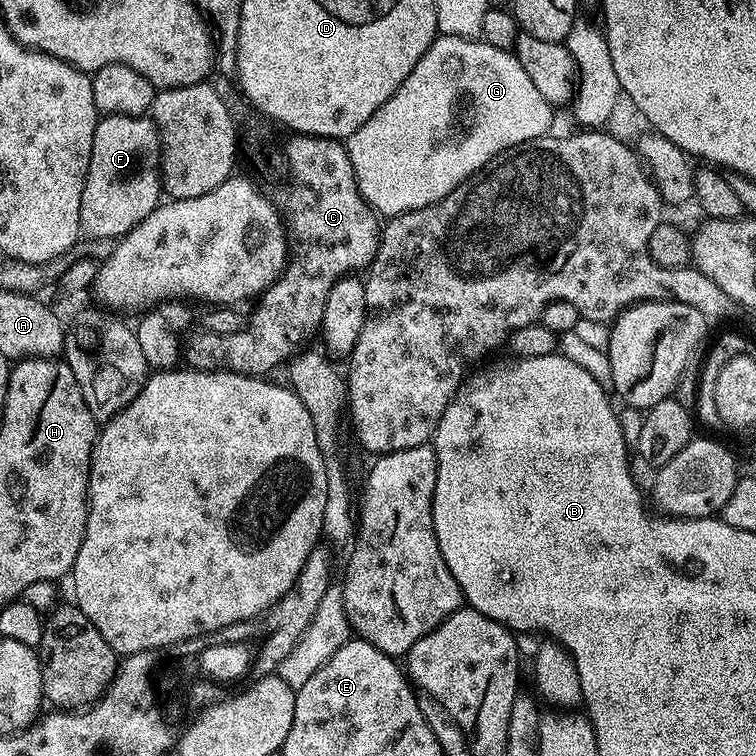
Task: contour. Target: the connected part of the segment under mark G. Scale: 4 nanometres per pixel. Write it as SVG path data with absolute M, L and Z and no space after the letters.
M437 35L426 54L418 58L418 66L410 70L406 82L354 134L346 137L356 188L365 204L384 218L425 208L446 198L446 194L508 148L549 135L552 112L553 105L542 98L526 70L522 70L522 62L509 49L495 48L480 38Z

